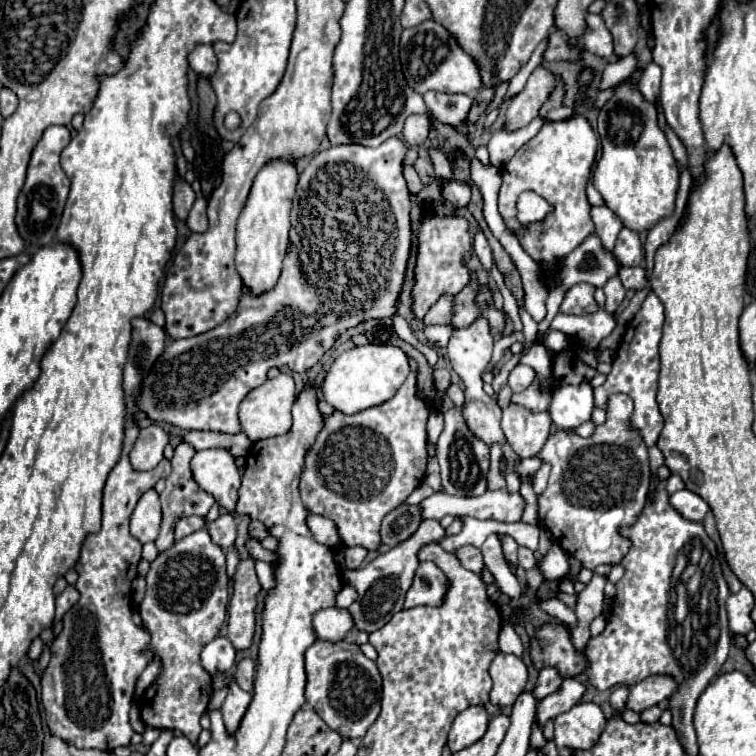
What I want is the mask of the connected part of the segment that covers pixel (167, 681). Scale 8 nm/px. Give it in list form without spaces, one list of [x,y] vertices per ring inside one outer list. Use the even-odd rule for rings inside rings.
[[[200,529],[180,541],[176,541],[168,551],[160,553],[146,575],[146,597],[140,603],[142,621],[148,627],[148,633],[152,637],[152,649],[154,657],[160,657],[164,663],[162,675],[146,689],[146,699],[142,705],[142,719],[146,725],[156,729],[180,729],[192,743],[198,741],[198,735],[202,731],[200,727],[200,715],[204,713],[210,695],[212,695],[212,679],[200,665],[200,653],[202,649],[218,637],[222,623],[226,621],[228,611],[228,577],[226,577],[226,553],[220,545],[216,545],[210,539],[210,533],[206,529]]]

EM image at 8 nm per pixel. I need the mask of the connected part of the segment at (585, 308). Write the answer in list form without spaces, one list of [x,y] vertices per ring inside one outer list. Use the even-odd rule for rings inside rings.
[[[576,283],[572,285],[566,295],[564,301],[560,305],[560,313],[566,315],[590,315],[596,313],[600,307],[594,299],[594,287],[588,283]]]

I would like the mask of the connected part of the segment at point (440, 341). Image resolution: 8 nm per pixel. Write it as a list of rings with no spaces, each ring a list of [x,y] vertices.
[[[448,323],[448,325],[426,325],[426,327],[424,327],[424,335],[428,337],[428,341],[430,341],[436,349],[446,347],[452,331],[454,331],[454,327],[452,327],[450,323]]]

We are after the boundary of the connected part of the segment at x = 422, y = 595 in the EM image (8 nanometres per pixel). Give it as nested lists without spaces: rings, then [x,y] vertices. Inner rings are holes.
[[[422,561],[406,595],[406,609],[416,605],[440,605],[440,599],[444,599],[444,587],[448,587],[448,581],[436,563]]]

